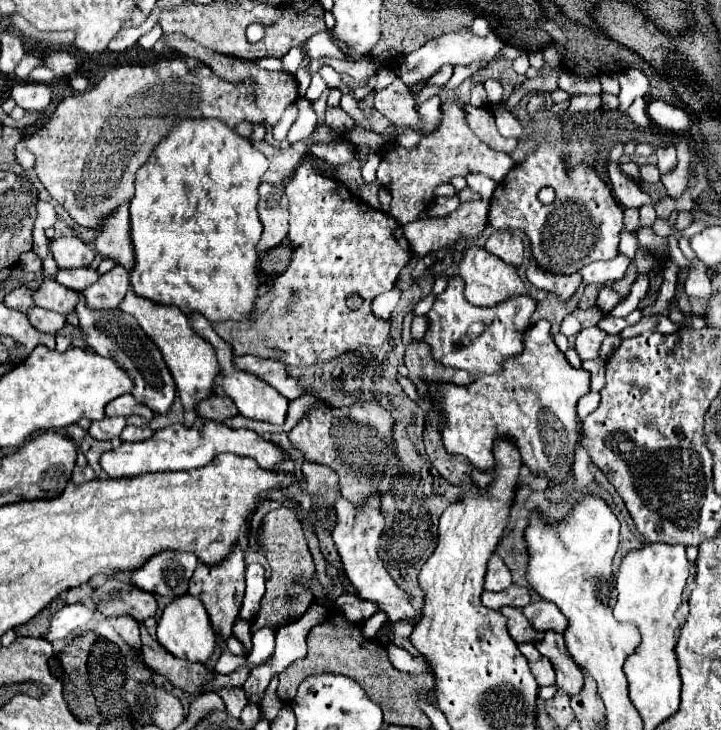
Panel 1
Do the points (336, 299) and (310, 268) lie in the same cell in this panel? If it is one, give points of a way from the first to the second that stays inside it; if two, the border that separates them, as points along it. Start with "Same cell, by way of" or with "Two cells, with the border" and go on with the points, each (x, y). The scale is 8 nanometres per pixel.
Same cell, by way of (334, 300)

